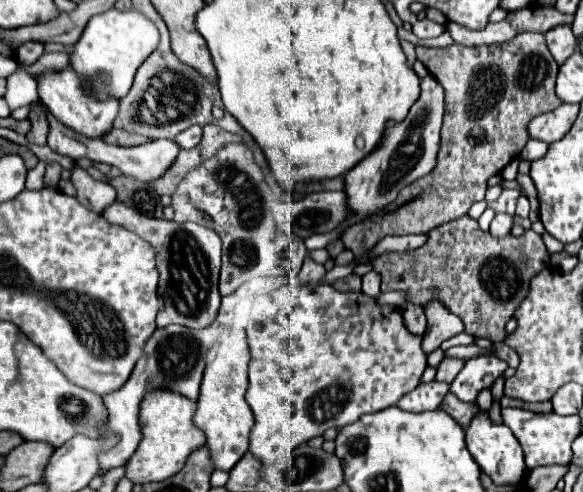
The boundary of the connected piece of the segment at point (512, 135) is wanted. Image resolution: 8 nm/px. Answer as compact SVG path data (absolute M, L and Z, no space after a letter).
M524 32L514 36L514 40L478 48L460 44L448 48L418 46L416 56L428 72L434 72L446 94L438 168L430 176L402 188L390 208L370 216L366 224L358 224L358 228L350 228L342 236L344 246L354 252L360 264L370 262L370 250L388 234L424 234L430 228L466 216L470 206L484 198L488 178L500 174L506 164L520 156L530 140L530 120L562 104L554 92L558 64L540 32Z

